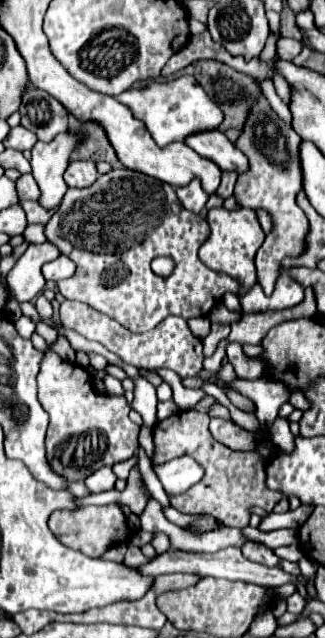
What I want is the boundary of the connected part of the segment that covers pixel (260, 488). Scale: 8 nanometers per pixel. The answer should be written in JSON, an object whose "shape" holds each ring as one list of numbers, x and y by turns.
{"shape":[[179,411,167,417,165,421,159,421,153,429,153,441,155,441,151,457,153,465,161,465,175,457,189,455,205,469,205,475,197,485,193,485,181,495,169,495,169,503,181,513,187,515,205,513,215,517,217,523,225,527,243,529,249,525,253,507,261,507,267,513,271,513,271,509,281,501,281,493,271,491,265,485,265,459,257,451,241,453,227,449,223,443,215,441,209,433,209,417,203,413]]}

